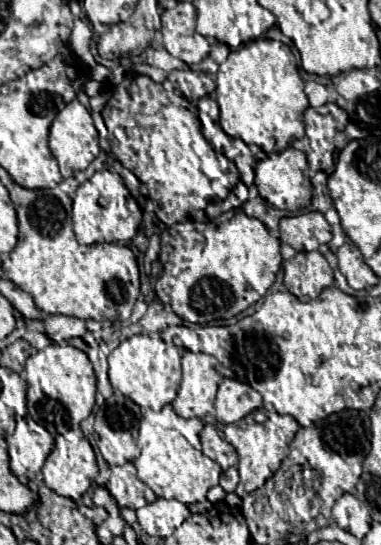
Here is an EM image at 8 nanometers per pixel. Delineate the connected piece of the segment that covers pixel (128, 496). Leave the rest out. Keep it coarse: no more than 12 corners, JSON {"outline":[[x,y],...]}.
{"outline":[[132,463],[112,467],[106,489],[118,507],[146,505],[146,485]]}

